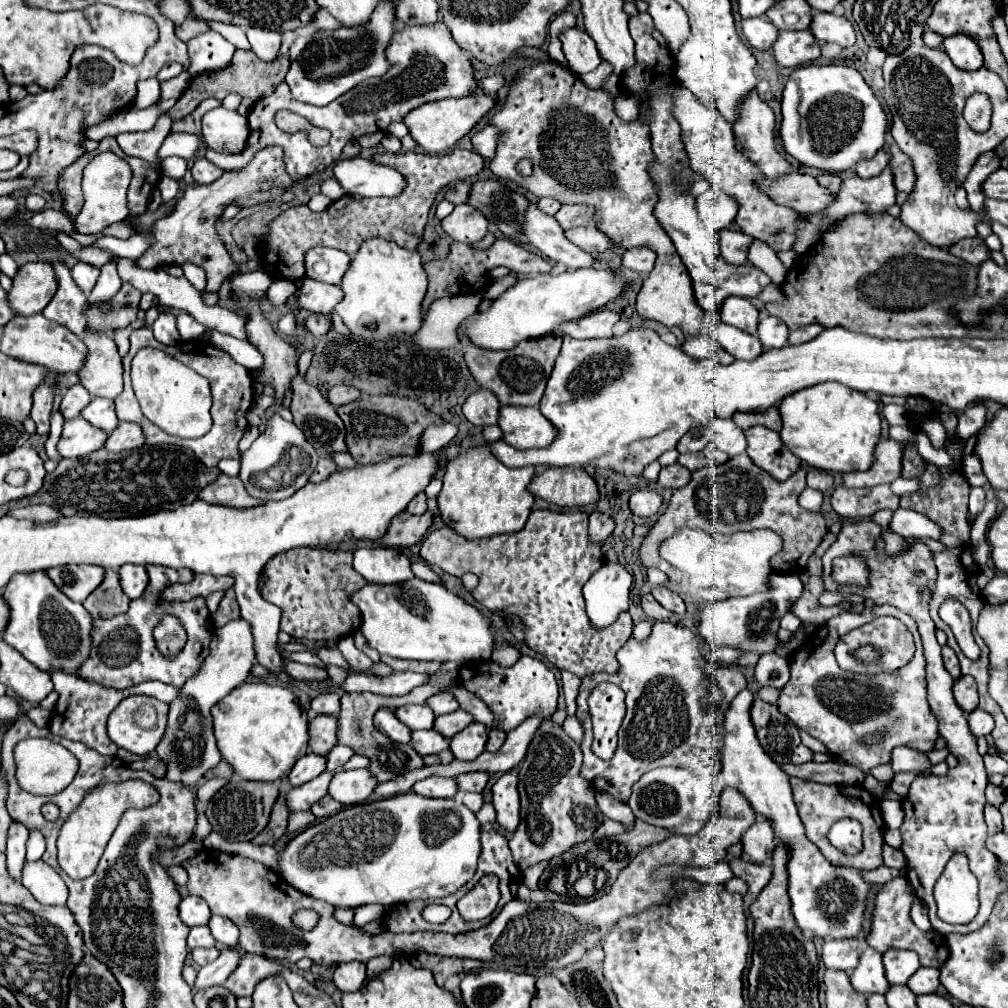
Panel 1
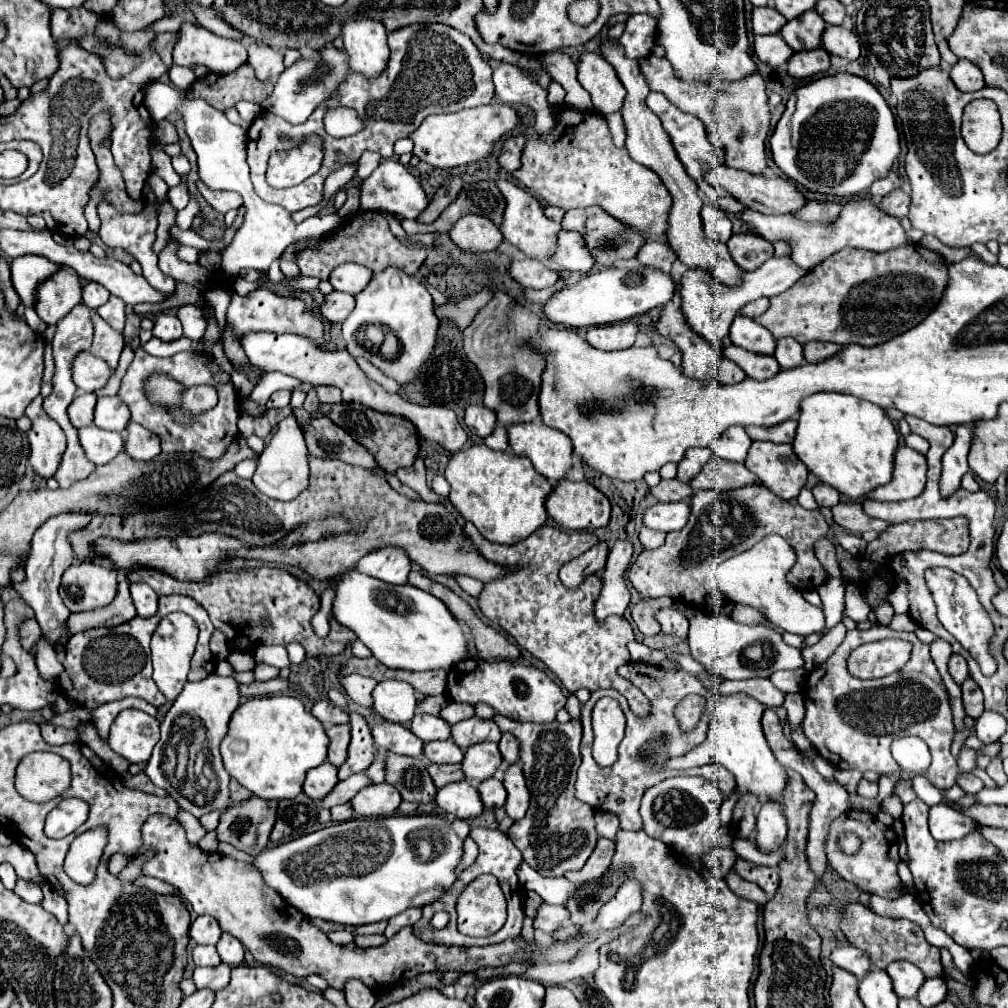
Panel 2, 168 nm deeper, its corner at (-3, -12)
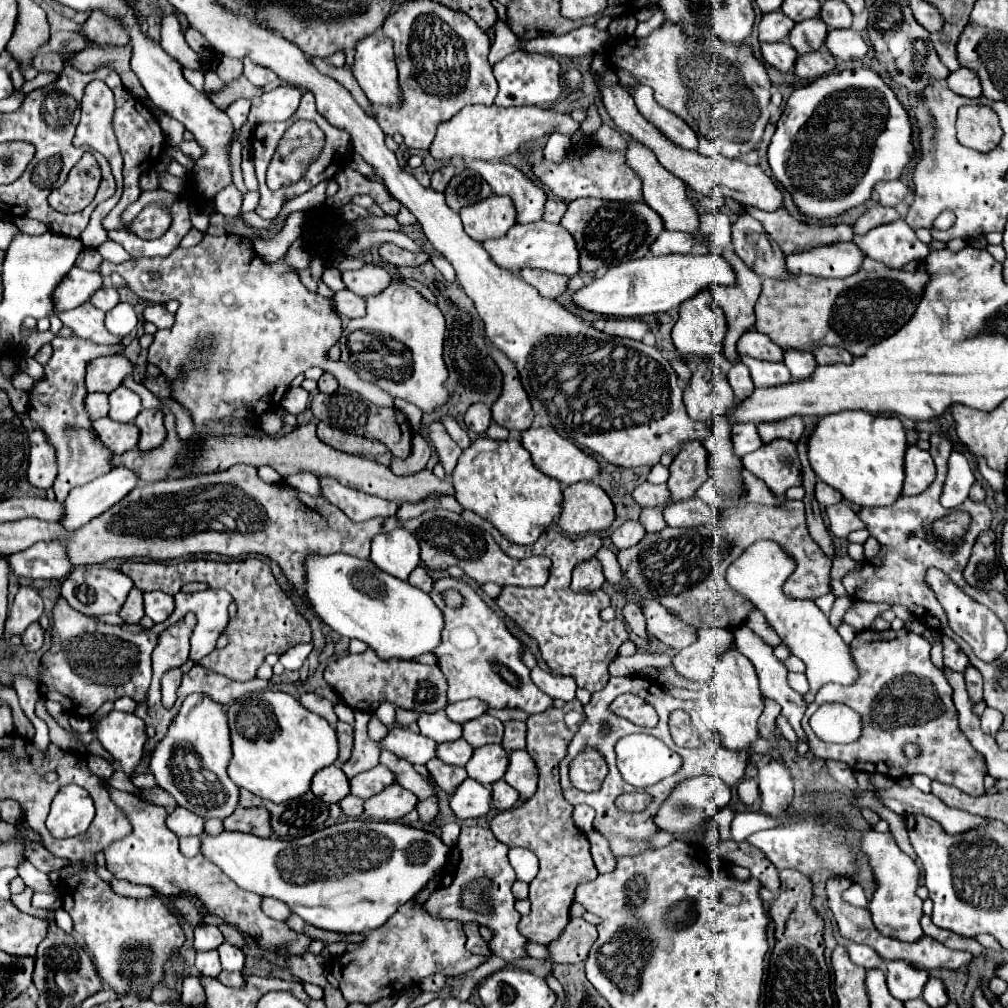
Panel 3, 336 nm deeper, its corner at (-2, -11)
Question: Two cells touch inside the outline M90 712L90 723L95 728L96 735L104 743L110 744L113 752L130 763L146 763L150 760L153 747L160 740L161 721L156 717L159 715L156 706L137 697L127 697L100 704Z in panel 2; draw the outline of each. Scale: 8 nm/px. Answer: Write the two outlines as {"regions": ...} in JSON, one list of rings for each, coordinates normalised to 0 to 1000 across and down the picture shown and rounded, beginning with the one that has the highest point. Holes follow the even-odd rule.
{"regions":[[[[126,691],[113,696],[105,696],[99,698],[96,702],[89,704],[90,706],[90,719],[95,724],[95,729],[99,730],[99,734],[107,737],[109,721],[112,719],[116,709],[124,703],[141,704],[149,710],[155,711],[158,709],[157,702],[148,698],[148,696],[136,691]]],[[[136,703],[121,704],[114,712],[109,721],[108,734],[110,744],[121,750],[129,757],[147,756],[149,754],[152,741],[159,734],[160,715],[156,711],[149,710]]]]}

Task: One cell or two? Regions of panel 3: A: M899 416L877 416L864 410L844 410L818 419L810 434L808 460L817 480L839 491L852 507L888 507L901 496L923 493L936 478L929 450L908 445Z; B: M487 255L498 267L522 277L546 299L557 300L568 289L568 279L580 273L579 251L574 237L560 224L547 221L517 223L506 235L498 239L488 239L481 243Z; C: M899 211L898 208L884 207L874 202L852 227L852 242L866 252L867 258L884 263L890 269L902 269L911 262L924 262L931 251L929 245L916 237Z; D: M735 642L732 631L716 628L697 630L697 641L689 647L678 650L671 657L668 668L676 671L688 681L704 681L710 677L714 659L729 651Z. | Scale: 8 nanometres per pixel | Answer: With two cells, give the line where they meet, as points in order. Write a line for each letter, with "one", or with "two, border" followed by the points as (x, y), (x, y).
A: two, border (909, 445), (904, 454), (902, 495)
B: two, border (519, 275), (524, 268), (531, 267), (564, 274), (568, 278)
C: two, border (902, 217), (892, 222), (875, 226), (862, 235), (853, 236)
D: one

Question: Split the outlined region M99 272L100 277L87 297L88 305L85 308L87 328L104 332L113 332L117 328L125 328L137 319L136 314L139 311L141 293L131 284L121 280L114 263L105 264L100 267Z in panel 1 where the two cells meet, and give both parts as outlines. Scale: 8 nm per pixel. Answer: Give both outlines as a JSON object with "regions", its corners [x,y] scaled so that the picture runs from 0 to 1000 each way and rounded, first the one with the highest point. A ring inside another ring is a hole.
{"regions":[[[[113,261],[104,262],[99,265],[98,270],[99,275],[86,295],[87,302],[93,304],[111,300],[112,294],[115,294],[116,289],[119,289],[122,282]]],[[[122,280],[119,289],[116,289],[108,302],[86,303],[84,306],[86,325],[103,329],[124,325],[136,316],[139,299],[139,289]]]]}

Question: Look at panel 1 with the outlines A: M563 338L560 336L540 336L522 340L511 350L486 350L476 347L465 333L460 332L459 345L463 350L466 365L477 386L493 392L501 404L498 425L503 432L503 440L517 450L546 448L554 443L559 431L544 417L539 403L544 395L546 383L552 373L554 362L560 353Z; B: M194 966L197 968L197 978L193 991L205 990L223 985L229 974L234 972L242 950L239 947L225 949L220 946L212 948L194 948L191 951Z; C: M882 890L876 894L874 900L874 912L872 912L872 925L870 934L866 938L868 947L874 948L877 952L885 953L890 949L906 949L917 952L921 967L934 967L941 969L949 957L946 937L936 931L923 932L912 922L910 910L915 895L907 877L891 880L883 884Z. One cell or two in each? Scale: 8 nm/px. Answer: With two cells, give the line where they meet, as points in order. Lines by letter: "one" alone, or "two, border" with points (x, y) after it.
A: two, border (501, 406), (512, 404), (538, 407)
B: two, border (220, 948), (219, 953), (214, 959), (197, 968)
C: one

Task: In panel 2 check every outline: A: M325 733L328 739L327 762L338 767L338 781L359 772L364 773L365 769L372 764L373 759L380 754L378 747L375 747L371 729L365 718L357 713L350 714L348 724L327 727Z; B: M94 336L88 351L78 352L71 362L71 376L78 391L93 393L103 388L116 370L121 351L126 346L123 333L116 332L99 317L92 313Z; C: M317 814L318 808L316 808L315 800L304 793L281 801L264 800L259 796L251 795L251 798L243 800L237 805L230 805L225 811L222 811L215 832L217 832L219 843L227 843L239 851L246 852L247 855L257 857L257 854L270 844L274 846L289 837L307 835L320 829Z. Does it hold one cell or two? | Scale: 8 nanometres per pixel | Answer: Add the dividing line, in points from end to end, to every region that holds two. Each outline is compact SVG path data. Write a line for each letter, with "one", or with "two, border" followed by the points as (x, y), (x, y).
A: two, border (348, 724), (349, 742), (347, 754), (344, 762), (337, 766)
B: two, border (87, 351), (102, 359), (112, 371)
C: two, border (279, 801), (275, 820), (269, 834), (270, 843)

